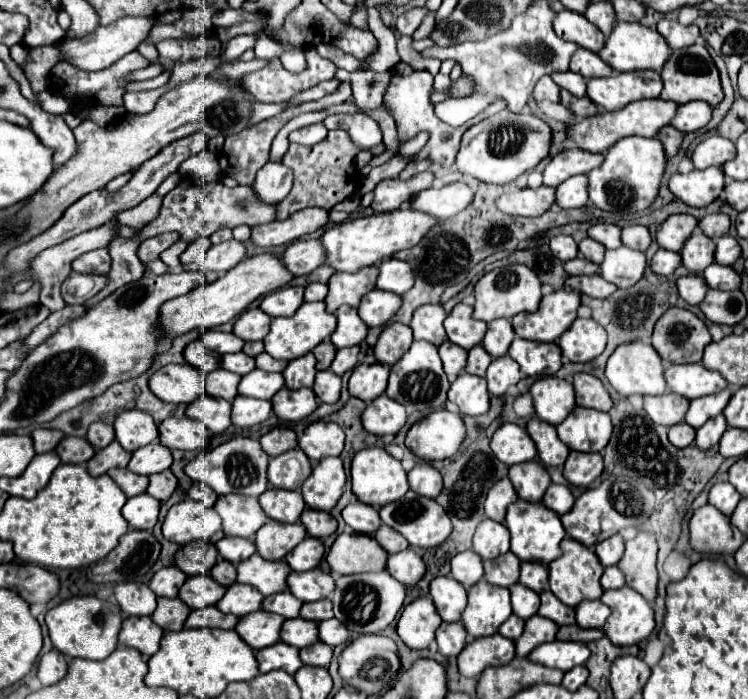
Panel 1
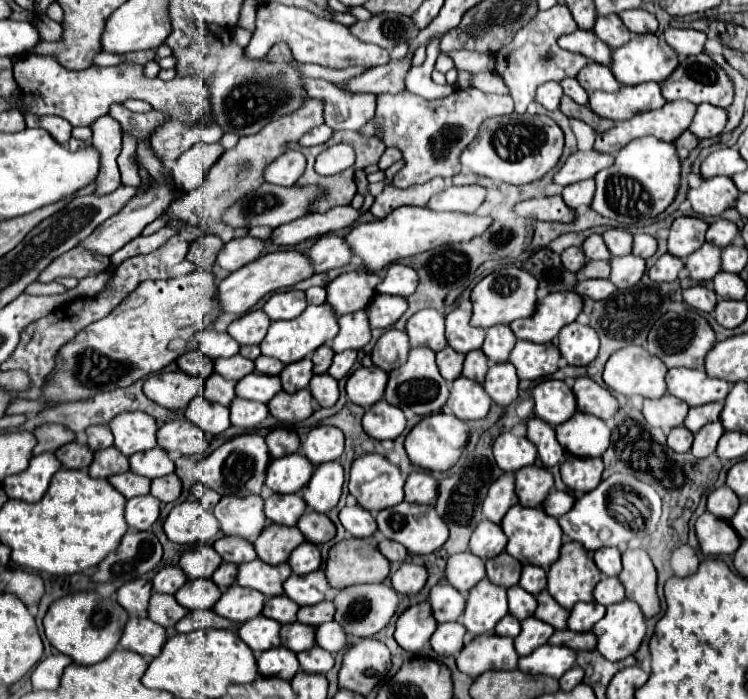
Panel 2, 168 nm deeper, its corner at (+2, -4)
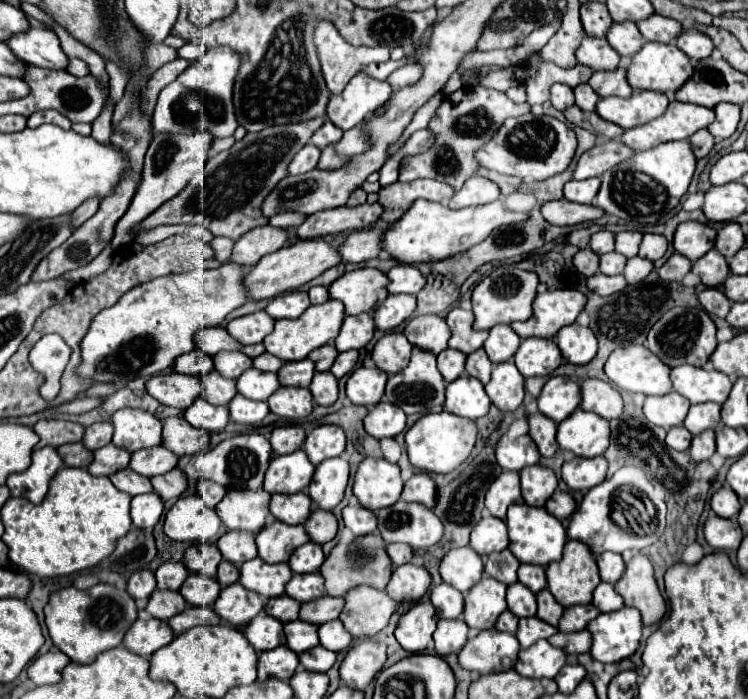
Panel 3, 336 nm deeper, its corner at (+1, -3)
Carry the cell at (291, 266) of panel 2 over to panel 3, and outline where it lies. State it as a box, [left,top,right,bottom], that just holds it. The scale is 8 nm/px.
[244,239,338,301]

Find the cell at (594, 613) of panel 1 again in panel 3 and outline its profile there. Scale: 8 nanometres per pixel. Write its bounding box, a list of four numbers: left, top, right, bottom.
[558,603,600,633]

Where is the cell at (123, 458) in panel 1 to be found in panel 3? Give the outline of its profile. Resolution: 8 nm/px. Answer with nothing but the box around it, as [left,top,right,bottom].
[88,443,130,475]

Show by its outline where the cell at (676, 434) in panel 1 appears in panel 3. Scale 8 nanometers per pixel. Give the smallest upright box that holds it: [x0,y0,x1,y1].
[666,425,692,451]

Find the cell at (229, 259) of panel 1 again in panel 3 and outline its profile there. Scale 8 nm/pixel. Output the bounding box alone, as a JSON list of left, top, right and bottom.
[232,225,288,267]

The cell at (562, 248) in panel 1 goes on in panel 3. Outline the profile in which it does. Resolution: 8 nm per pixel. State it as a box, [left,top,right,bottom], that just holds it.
[574,247,598,277]

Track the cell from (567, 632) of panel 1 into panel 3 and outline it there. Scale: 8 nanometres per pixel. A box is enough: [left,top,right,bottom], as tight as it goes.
[548,631,592,655]

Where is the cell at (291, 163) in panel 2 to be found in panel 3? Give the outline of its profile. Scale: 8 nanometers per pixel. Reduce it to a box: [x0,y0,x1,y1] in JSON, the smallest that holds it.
[288,145,320,175]

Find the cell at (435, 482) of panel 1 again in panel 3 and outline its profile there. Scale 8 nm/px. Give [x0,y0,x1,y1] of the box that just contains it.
[402,473,436,509]

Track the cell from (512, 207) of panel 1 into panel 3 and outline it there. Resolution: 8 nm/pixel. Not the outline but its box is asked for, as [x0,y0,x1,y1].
[540,199,604,225]

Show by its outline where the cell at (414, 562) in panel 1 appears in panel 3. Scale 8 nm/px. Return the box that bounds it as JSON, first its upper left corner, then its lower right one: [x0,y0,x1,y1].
[386,563,430,601]

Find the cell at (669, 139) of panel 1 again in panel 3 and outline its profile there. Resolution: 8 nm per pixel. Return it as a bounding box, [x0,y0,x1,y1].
[688,129,714,159]

